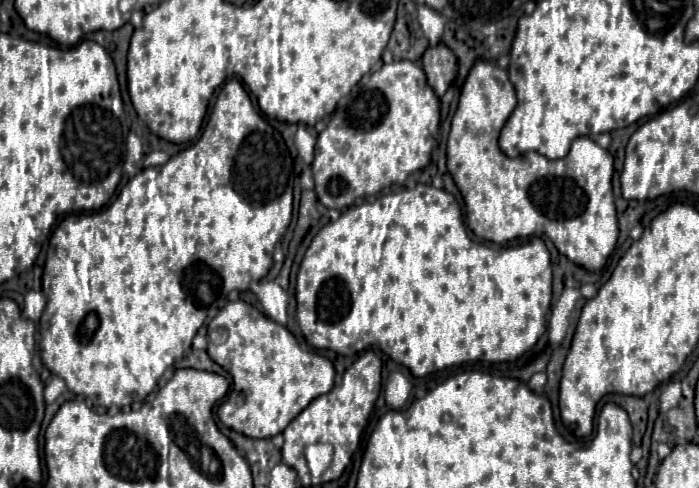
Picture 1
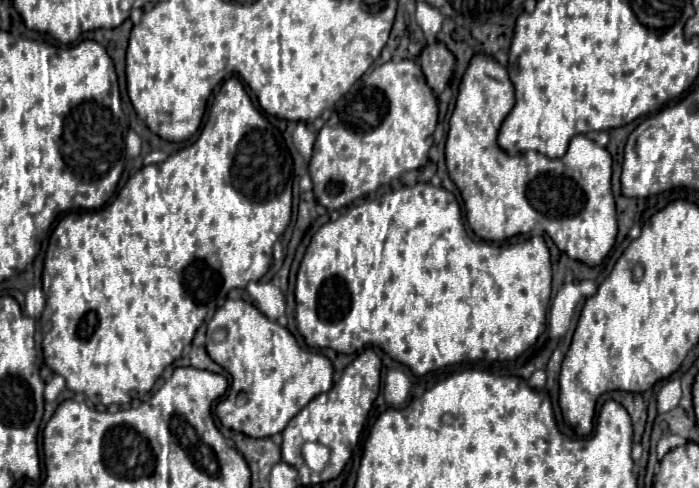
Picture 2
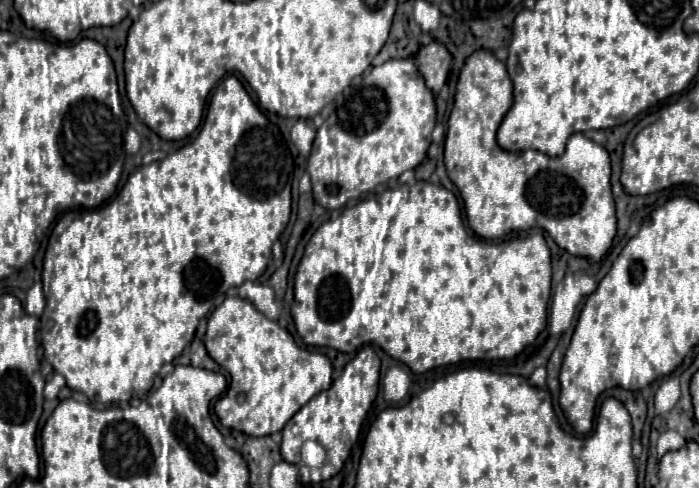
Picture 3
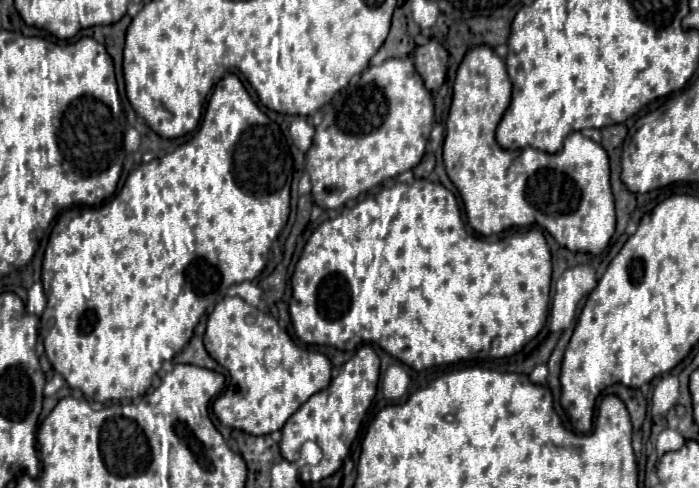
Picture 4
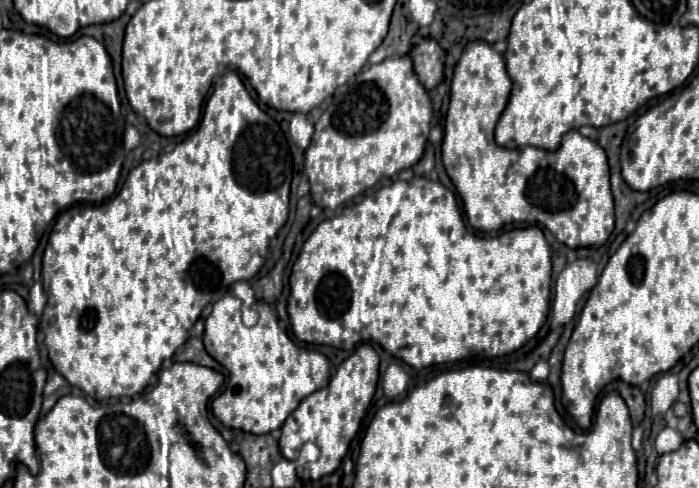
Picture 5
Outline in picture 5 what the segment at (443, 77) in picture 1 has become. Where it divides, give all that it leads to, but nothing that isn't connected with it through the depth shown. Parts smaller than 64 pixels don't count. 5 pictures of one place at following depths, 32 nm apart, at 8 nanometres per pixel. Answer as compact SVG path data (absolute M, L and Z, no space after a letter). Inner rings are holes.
M426 38L410 50L410 58L422 86L426 90L434 90L440 84L444 72L444 50L440 44L432 38Z

